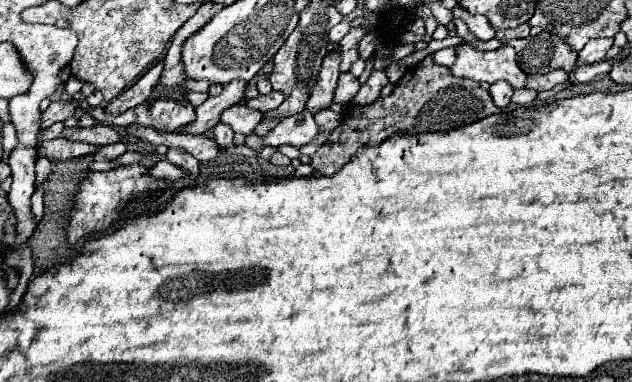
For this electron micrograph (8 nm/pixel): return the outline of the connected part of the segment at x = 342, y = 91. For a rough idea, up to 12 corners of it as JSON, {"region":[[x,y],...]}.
{"region":[[341,73],[333,101],[349,103],[359,91],[357,77]]}

